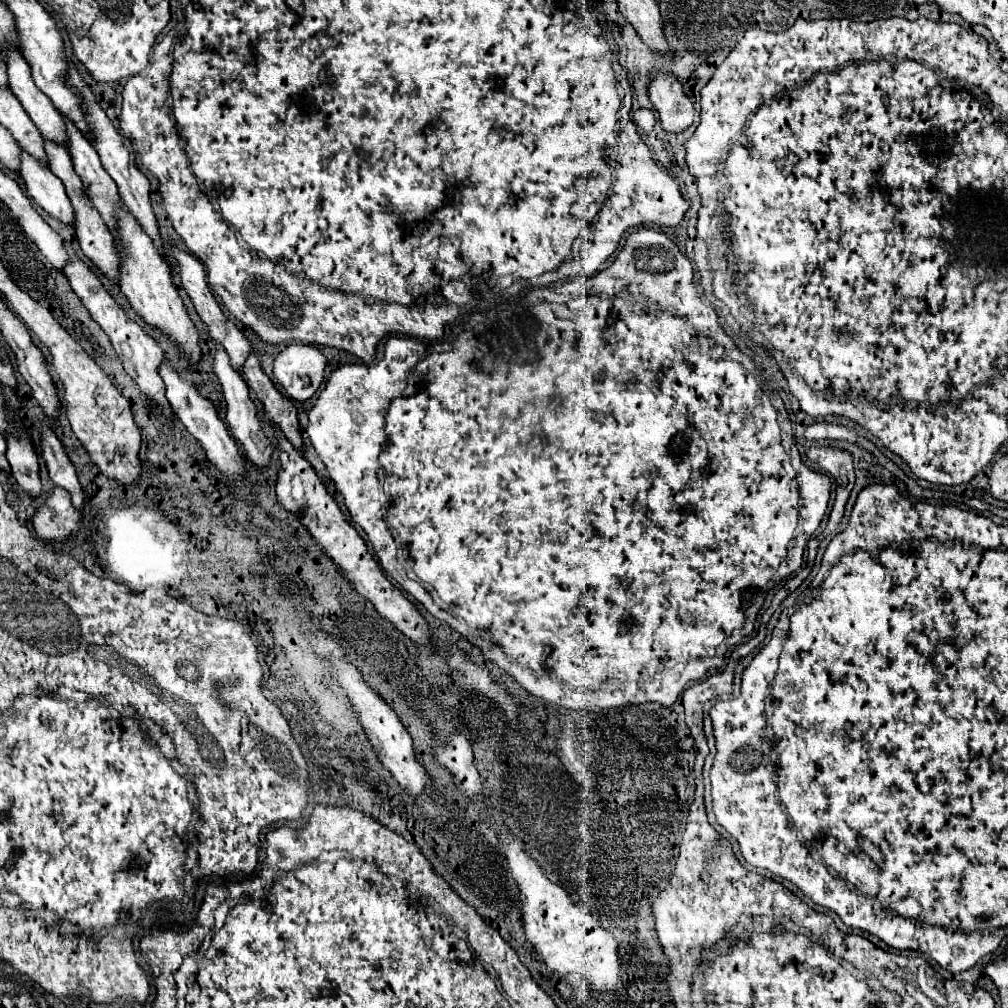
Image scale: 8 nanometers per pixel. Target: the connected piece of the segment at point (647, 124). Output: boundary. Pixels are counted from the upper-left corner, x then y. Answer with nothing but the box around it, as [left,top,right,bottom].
[632,108,656,134]

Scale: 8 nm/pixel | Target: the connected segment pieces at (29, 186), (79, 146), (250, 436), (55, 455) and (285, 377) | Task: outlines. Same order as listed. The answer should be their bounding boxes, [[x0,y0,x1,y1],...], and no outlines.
[[20,152,74,224],[62,116,120,232],[214,346,272,468],[40,428,84,510],[274,344,326,402]]

